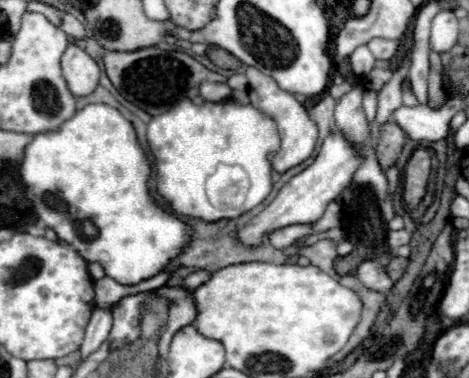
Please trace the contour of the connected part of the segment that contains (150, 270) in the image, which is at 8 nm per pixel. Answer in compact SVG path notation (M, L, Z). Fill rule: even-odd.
M88 104L78 110L70 120L62 122L58 130L34 134L32 142L24 148L22 162L18 166L26 196L38 214L38 218L56 232L62 242L72 244L78 254L88 262L100 262L106 276L120 284L138 284L146 278L158 274L166 264L182 252L190 240L190 228L164 212L154 204L148 194L150 164L142 146L138 144L132 124L112 106L106 104ZM74 220L90 220L98 234L90 240L84 240L76 228Z

